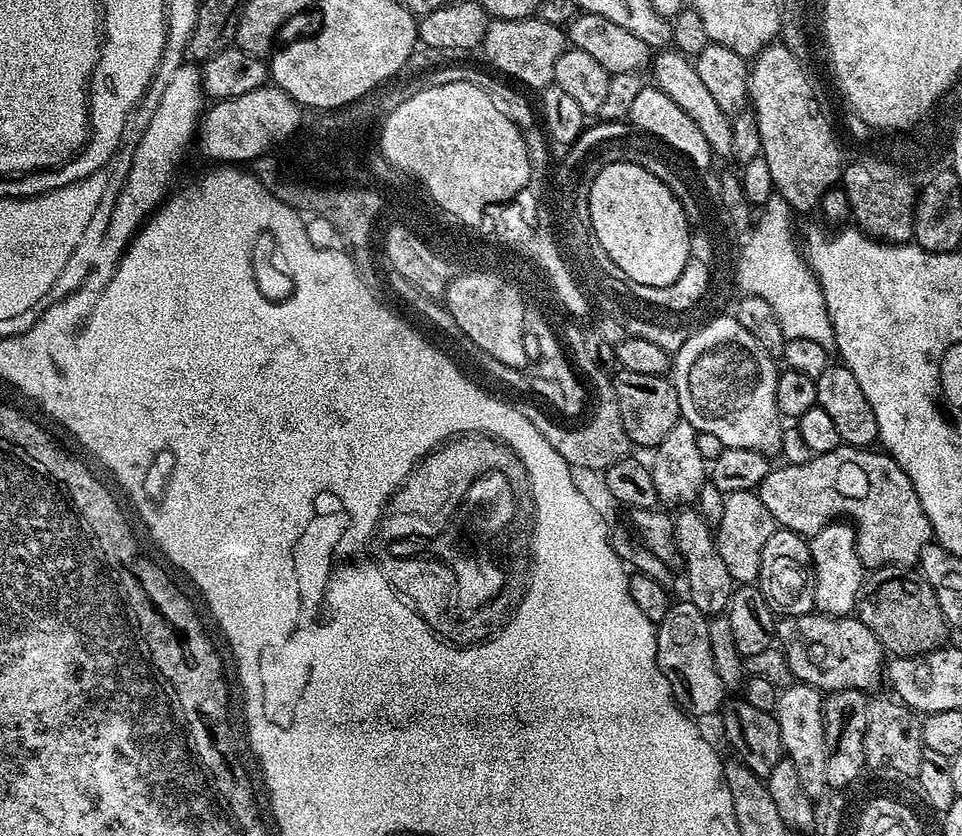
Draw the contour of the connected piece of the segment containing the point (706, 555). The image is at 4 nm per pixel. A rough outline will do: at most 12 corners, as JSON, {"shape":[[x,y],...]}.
{"shape":[[695,507],[677,511],[687,599],[706,617],[727,613],[734,581],[714,528]]}

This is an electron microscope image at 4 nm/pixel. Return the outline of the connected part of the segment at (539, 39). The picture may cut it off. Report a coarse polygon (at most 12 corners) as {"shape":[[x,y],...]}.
{"shape":[[493,19],[482,53],[501,77],[552,84],[559,24]]}

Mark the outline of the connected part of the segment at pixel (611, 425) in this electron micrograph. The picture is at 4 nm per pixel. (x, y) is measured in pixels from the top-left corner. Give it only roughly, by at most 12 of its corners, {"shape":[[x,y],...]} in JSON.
{"shape":[[601,371],[600,405],[577,428],[534,404],[520,413],[573,469],[603,473],[634,445],[613,377]]}

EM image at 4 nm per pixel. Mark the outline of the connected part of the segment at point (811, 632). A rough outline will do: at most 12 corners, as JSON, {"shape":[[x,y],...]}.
{"shape":[[859,617],[804,620],[806,684],[871,692],[886,650]]}

